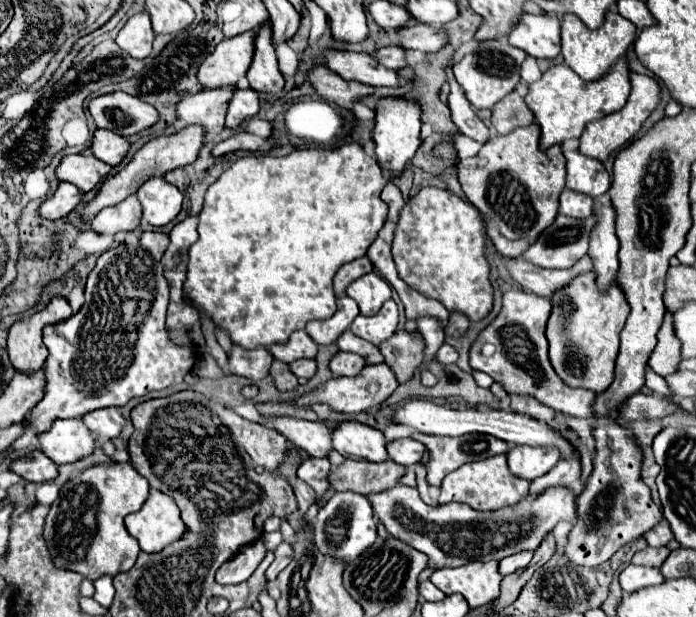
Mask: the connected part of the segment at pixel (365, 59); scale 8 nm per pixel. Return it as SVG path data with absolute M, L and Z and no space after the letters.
M328 51L326 67L334 69L344 79L356 79L372 87L400 87L398 73L392 69L386 69L366 53Z

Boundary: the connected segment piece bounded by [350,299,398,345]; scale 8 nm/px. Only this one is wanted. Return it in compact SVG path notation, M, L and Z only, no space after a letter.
M388 299L376 315L372 317L358 315L352 321L350 331L374 345L380 345L382 341L392 337L392 333L396 331L396 325L398 325L398 307L392 299Z

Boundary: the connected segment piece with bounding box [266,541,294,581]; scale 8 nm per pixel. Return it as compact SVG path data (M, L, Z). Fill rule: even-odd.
M282 541L278 547L276 547L276 559L272 561L272 565L268 567L268 571L266 571L266 577L268 577L268 581L274 581L276 577L278 577L278 573L282 571L282 569L286 569L288 567L288 563L292 561L292 555L294 555L294 551L292 551L292 545L290 543L286 543L286 541Z

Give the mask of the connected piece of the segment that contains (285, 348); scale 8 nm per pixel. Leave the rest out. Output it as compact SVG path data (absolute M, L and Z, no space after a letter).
M294 331L288 343L270 347L270 353L282 363L292 363L296 359L314 359L318 353L318 345L310 339L306 331Z

